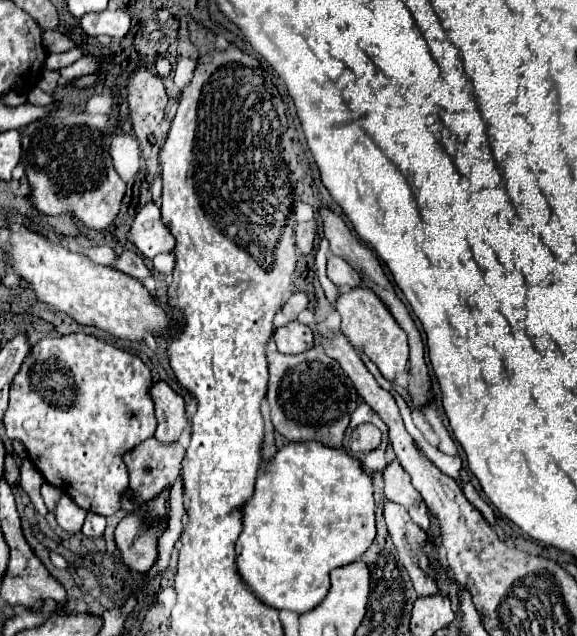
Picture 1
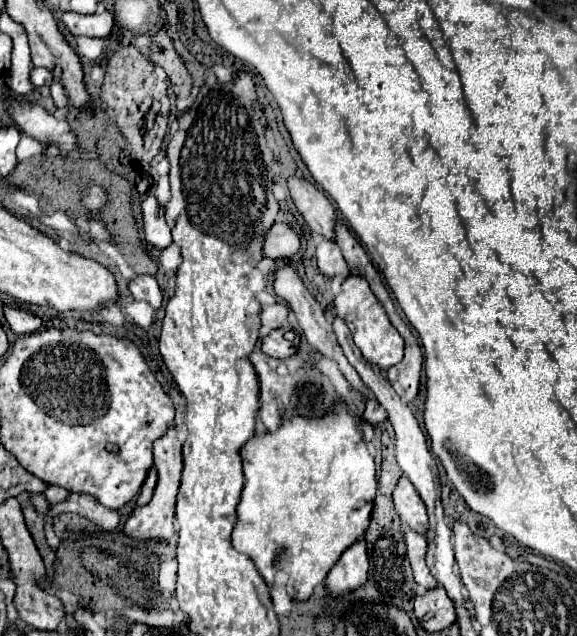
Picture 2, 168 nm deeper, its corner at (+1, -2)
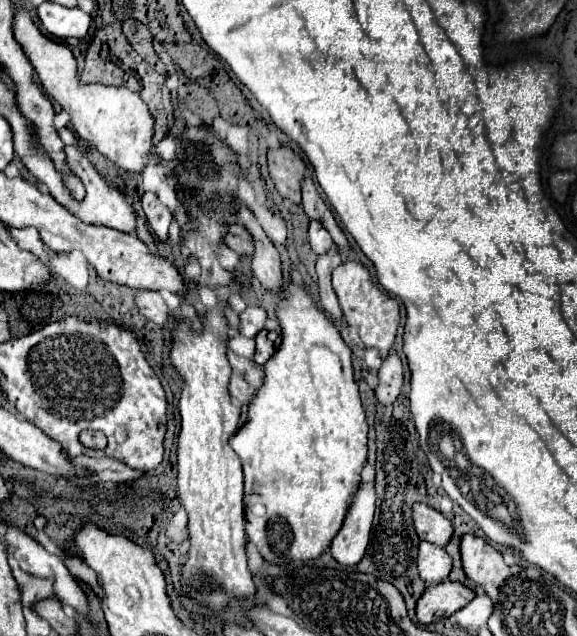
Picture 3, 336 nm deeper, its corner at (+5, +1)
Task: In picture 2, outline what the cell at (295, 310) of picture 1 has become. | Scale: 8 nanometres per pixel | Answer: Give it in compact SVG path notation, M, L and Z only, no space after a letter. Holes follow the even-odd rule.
M277 302L277 304L271 304L271 306L263 306L263 310L261 310L261 322L263 322L263 326L269 326L269 328L283 326L287 316L289 316L289 308L283 302Z

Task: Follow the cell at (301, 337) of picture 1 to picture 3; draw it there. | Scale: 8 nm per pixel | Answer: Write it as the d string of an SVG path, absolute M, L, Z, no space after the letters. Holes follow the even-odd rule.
M263 329L257 335L257 353L255 353L255 361L257 365L263 365L273 353L275 353L275 335L269 335L267 329Z

